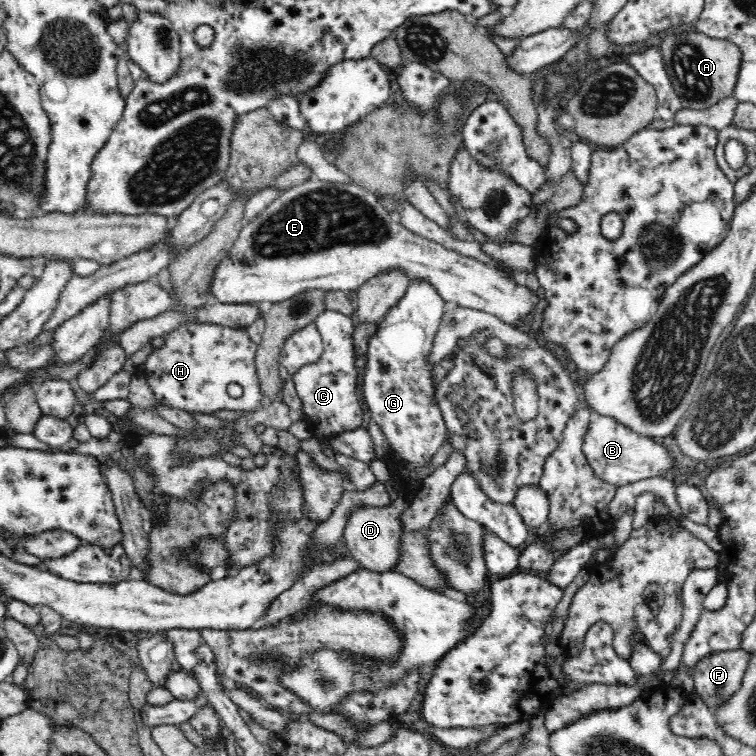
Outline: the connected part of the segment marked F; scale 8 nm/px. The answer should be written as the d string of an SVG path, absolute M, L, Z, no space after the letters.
M744 649L713 652L695 666L695 696L716 714L736 692L740 692L751 653Z

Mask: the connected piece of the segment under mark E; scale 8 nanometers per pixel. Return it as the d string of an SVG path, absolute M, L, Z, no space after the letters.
M313 179L294 185L268 205L260 215L250 222L246 222L236 244L229 254L220 262L219 268L213 275L210 293L216 302L222 304L250 304L259 302L278 303L288 300L300 292L321 288L328 291L343 291L355 293L368 280L391 269L402 269L408 273L410 279L428 281L446 303L455 303L464 308L480 310L496 317L510 327L527 334L531 340L538 343L548 353L556 357L562 367L568 368L573 362L571 354L544 337L540 330L520 330L520 326L529 326L532 314L540 304L538 295L527 287L522 280L513 278L510 274L487 266L478 260L464 256L454 250L446 249L432 240L412 233L402 227L378 203L376 195L360 185L332 183Z

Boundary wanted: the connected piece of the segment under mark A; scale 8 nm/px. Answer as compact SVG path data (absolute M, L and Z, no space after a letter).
M683 31L663 36L658 48L672 89L678 95L682 108L704 110L723 98L732 97L742 60L740 49L732 42L713 39L698 31Z

